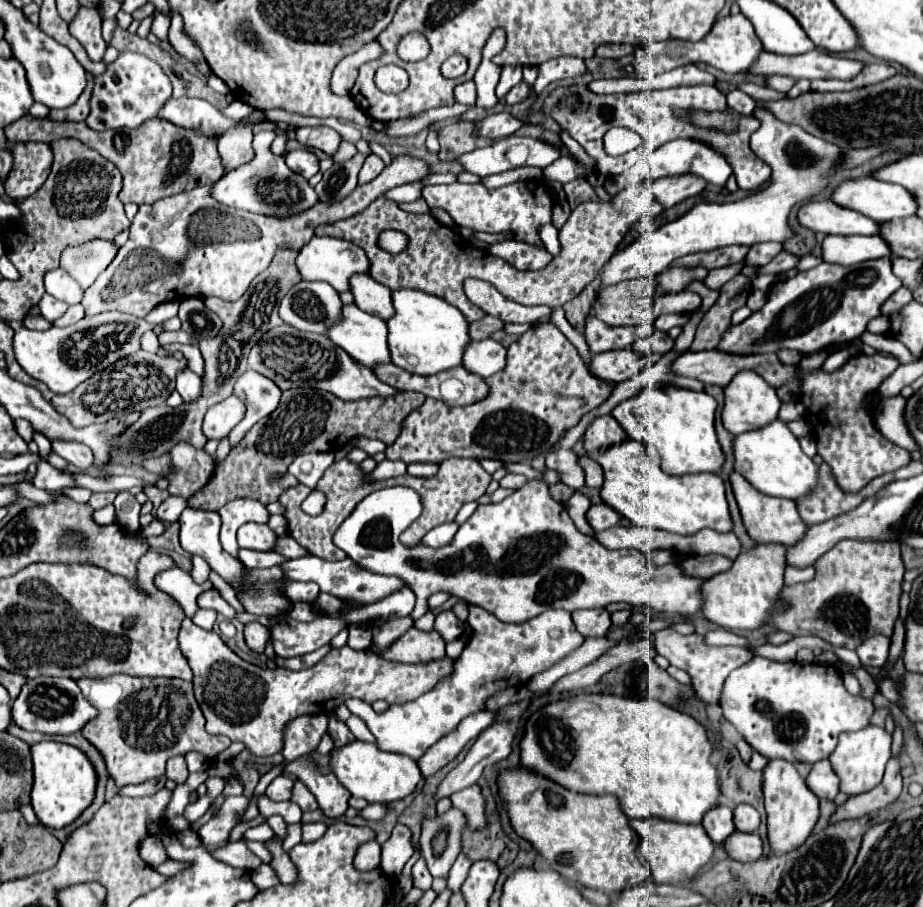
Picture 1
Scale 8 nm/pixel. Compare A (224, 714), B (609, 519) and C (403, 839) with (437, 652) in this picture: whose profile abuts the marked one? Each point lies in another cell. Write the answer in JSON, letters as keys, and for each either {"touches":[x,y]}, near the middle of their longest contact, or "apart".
{"A":{"touches":[409,662]},"B":"apart","C":"apart"}

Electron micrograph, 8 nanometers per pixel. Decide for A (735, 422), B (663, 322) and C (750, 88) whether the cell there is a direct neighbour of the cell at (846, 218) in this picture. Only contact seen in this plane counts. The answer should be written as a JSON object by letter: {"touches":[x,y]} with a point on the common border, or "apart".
{"A":"apart","B":"apart","C":"apart"}

